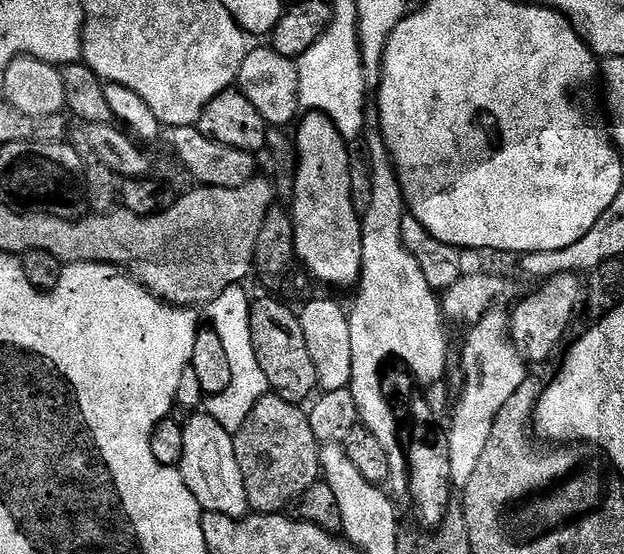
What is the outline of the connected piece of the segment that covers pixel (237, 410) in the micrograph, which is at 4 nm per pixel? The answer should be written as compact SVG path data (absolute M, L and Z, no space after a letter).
M243 287L228 288L219 298L212 301L210 311L212 311L211 331L222 338L222 346L226 350L226 358L230 362L230 386L222 390L222 394L214 394L207 397L206 414L222 426L222 430L236 433L242 430L242 422L250 418L250 410L264 396L269 395L270 387L266 375L262 372L262 367L258 364L258 356L254 352L254 342L251 341L250 332L250 297L244 293Z

